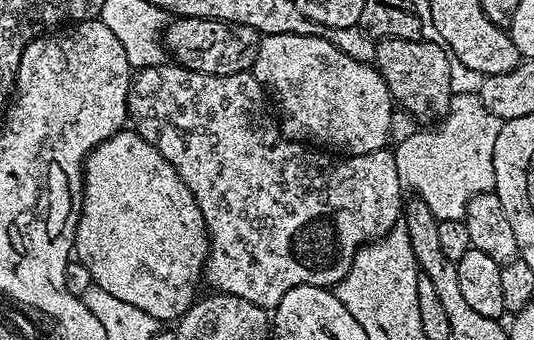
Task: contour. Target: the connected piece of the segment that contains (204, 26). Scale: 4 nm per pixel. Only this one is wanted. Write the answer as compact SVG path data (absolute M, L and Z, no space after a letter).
M182 16L174 19L166 27L163 33L163 43L166 53L180 67L203 74L226 76L248 72L252 69L261 45L261 37L258 32L251 30L251 26Z

